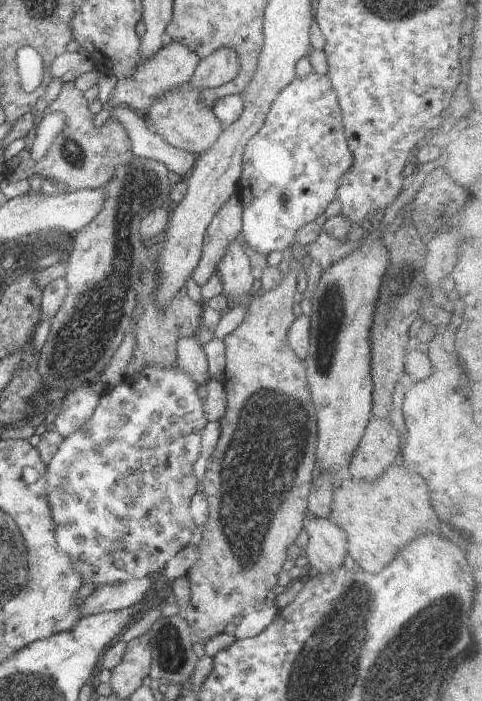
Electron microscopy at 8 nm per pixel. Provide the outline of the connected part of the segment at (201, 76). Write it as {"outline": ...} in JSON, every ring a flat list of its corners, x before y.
{"outline":[[219,49,210,57,202,58,192,84,197,90,216,88,231,82,238,75,239,59,233,49]]}

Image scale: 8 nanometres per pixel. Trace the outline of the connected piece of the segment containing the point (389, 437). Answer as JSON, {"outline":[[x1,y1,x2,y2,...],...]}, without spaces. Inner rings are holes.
{"outline":[[371,418,348,466,347,475,372,483,394,464,398,452,400,438,390,420]]}

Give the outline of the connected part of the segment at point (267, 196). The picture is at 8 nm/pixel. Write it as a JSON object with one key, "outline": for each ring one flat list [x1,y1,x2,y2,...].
{"outline":[[313,72,313,74,305,78,296,78,286,89,283,89,279,93,279,96,275,99,275,102,272,104,266,116,266,121,259,131,259,134,256,134,256,136,251,139,251,142,248,142,243,157,243,174,238,182,236,192,243,205,241,238,243,238,248,247,251,247,255,252,263,255,263,259,266,259,272,252,286,252,292,245,295,245,297,231,301,227,305,225,308,226,310,223,315,222,316,218,322,215,327,206,336,198,340,178,342,178,353,164,353,157,348,149,347,141,345,140,342,118,341,109,337,102,337,95,334,88,331,86,328,76,315,74]]}

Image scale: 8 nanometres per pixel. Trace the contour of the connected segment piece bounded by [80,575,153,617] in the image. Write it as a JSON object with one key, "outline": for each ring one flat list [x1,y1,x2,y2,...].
{"outline":[[150,575,127,579,114,585,105,583,80,605,83,617,131,608,145,600,152,584,153,578]]}

